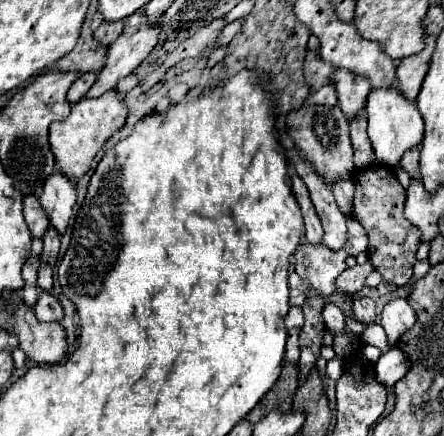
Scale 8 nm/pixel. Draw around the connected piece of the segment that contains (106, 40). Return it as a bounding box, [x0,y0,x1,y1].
[95,21,123,45]

